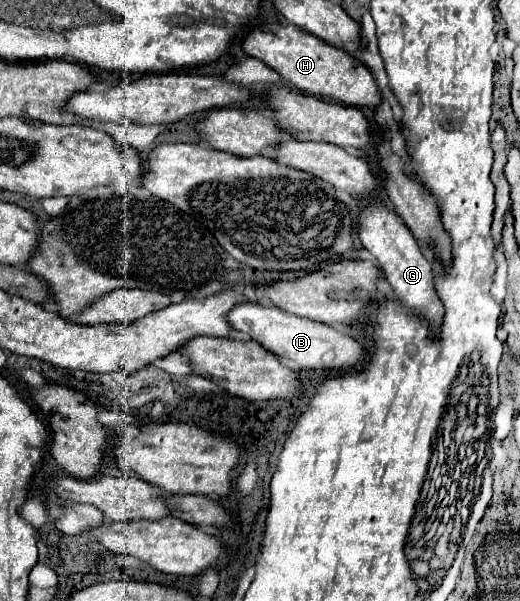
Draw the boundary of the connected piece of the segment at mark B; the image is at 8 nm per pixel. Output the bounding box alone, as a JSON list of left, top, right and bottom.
[227,301,365,371]

